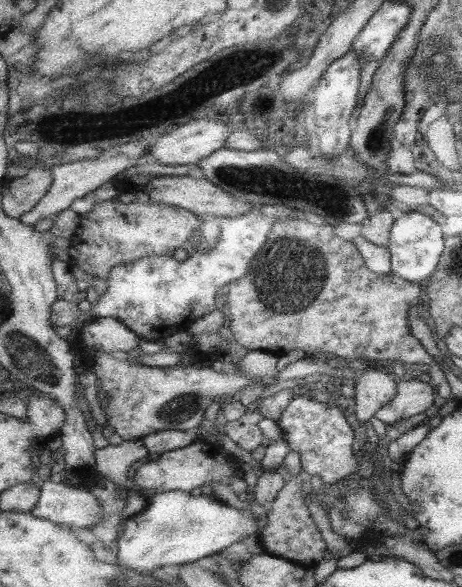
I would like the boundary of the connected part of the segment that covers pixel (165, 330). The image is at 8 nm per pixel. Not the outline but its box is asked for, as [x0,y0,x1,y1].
[91,205,295,340]

